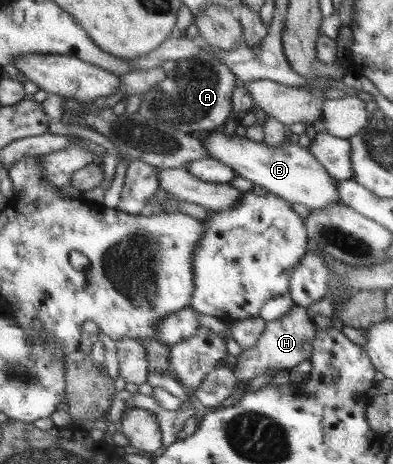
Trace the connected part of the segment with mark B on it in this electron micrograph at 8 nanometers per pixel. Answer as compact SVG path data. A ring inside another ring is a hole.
M221 130L200 137L206 152L211 154L211 159L231 167L239 177L266 188L273 195L291 203L305 204L310 209L342 204L336 189L337 180L325 171L309 149L302 148L299 144L287 143L283 148L271 148L264 142L253 142L246 137L226 136Z

